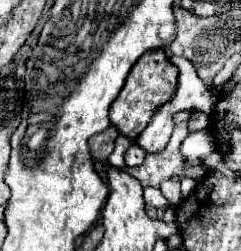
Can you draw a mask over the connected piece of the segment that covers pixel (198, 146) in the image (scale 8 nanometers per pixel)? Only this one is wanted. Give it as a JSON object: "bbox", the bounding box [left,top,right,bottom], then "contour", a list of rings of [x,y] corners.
{"bbox":[181,129,215,167],"contour":[[[209,129],[189,133],[187,139],[181,143],[181,155],[193,167],[201,165],[203,157],[207,157],[213,151],[215,151],[215,141],[213,141],[213,133]]]}

